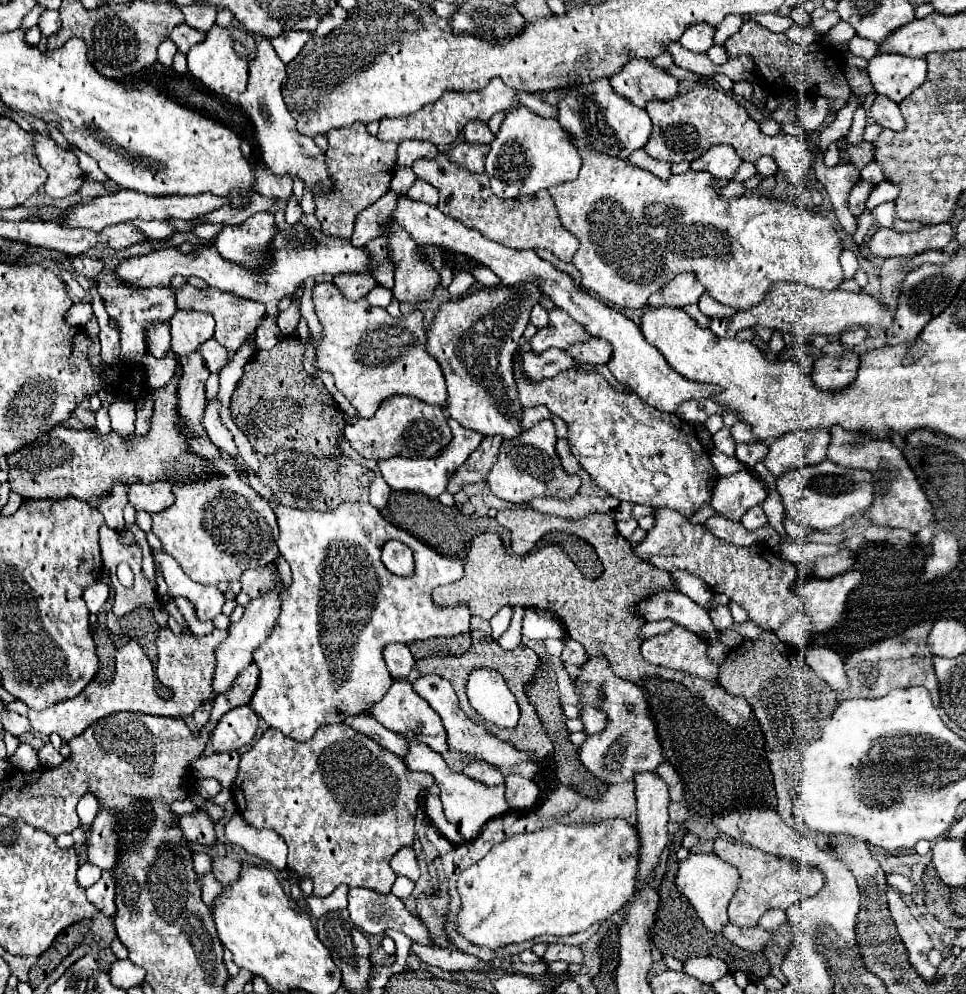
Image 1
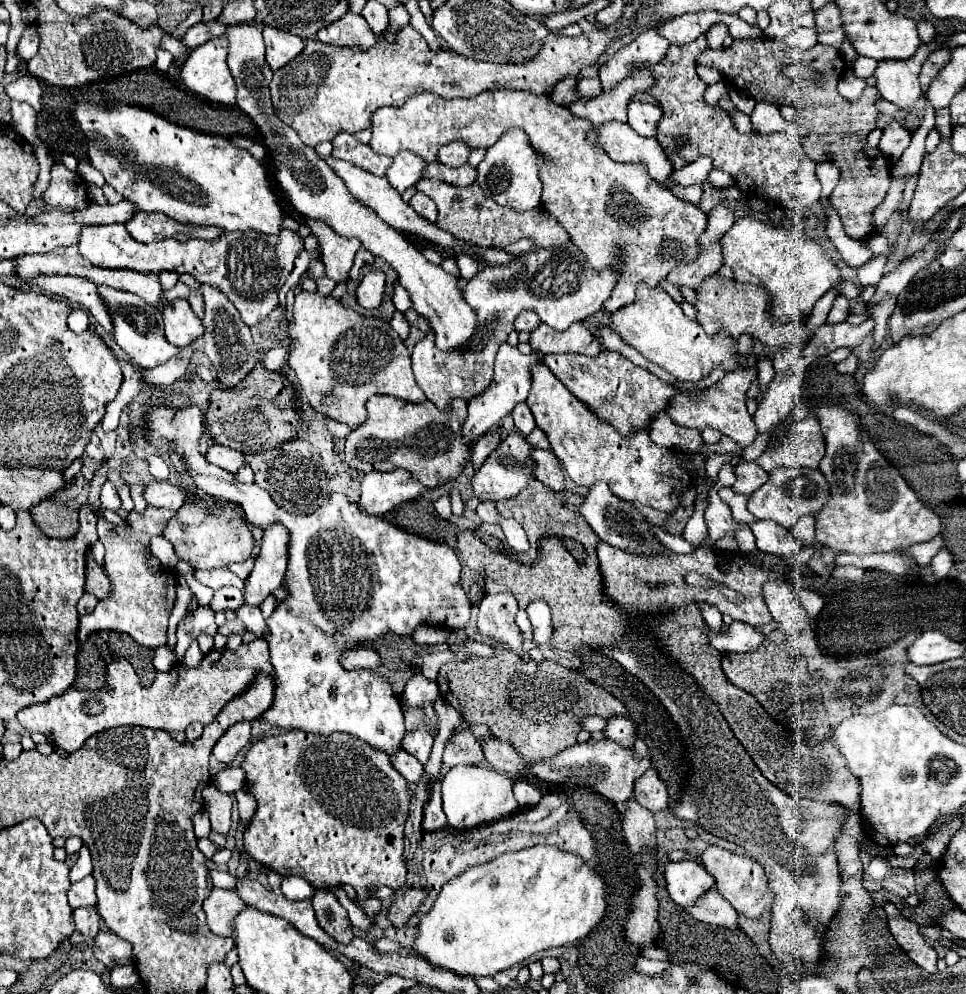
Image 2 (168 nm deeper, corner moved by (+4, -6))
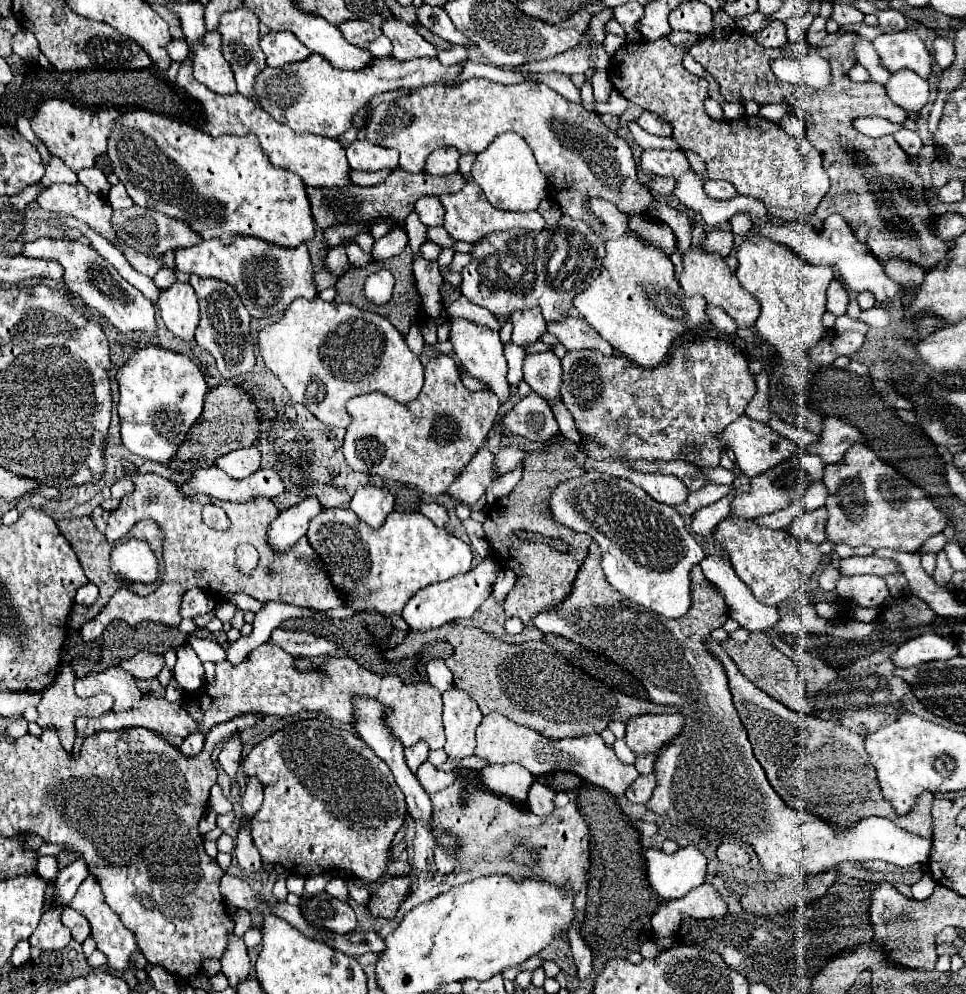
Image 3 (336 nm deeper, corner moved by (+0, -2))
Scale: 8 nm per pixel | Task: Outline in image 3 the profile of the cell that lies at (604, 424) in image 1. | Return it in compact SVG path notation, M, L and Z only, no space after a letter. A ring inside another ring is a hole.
M537 352L529 354L523 362L523 378L549 404L559 400L561 386L561 360L553 352Z

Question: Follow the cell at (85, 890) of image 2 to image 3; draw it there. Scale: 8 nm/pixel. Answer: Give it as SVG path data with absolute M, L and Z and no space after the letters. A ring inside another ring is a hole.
M87 876L87 878L83 880L83 884L81 884L79 890L77 890L77 894L75 894L73 900L69 902L69 906L75 908L77 912L81 912L81 914L89 920L89 924L91 924L91 936L93 936L93 940L95 940L95 944L97 944L97 950L107 956L107 966L109 966L109 968L113 968L113 970L117 970L117 972L125 972L125 970L133 968L131 956L139 952L135 934L133 934L131 930L127 930L127 928L121 924L121 920L117 918L117 914L105 904L103 892L101 892L101 888L99 888L99 884L97 884L97 880L95 880L93 876Z

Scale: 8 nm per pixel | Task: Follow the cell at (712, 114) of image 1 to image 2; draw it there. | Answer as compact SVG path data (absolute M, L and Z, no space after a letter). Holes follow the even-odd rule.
M699 36L693 44L673 44L665 60L655 66L637 64L637 68L649 68L657 78L651 94L659 100L663 116L657 124L655 138L667 158L671 158L675 166L677 154L677 160L681 160L681 166L685 166L689 162L695 162L699 156L709 156L713 158L715 168L729 172L747 196L767 198L779 202L789 210L811 208L821 198L821 184L815 176L815 162L805 154L805 150L793 136L785 132L739 134L727 110L723 110L721 106L709 106L703 100L707 84L695 72L695 58L703 50L707 50L707 40L705 36Z

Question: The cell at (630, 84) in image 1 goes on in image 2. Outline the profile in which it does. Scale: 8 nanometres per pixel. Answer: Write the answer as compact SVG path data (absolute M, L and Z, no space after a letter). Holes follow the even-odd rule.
M641 100L627 102L627 124L641 136L655 136L655 126L661 116L663 110L657 104Z

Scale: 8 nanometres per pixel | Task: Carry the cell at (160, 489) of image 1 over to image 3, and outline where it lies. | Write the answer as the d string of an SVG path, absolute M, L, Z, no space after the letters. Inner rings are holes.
M205 468L205 470L199 470L191 482L181 484L181 492L193 494L193 496L203 492L219 500L249 502L259 496L275 500L281 494L285 494L285 486L281 476L273 470L259 468L257 472L253 472L253 476L235 480L235 478L229 478L225 472L221 472L219 468Z

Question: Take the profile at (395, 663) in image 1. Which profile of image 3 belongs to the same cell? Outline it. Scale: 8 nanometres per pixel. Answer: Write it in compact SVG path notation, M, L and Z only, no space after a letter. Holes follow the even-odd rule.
M277 628L275 632L271 632L269 638L271 644L279 644L279 648L283 648L287 654L291 654L293 658L309 658L309 656L335 656L341 654L339 646L333 640L327 638L319 638L307 632L291 632L291 630L281 630Z

